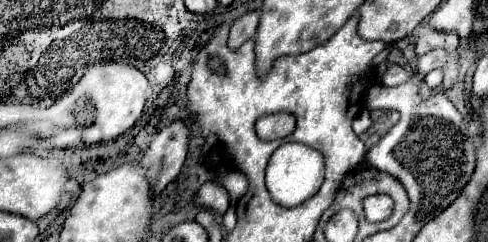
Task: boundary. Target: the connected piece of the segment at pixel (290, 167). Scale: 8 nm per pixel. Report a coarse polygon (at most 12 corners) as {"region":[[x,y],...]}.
{"region":[[281,145],[267,165],[275,203],[295,207],[319,191],[323,155]]}

